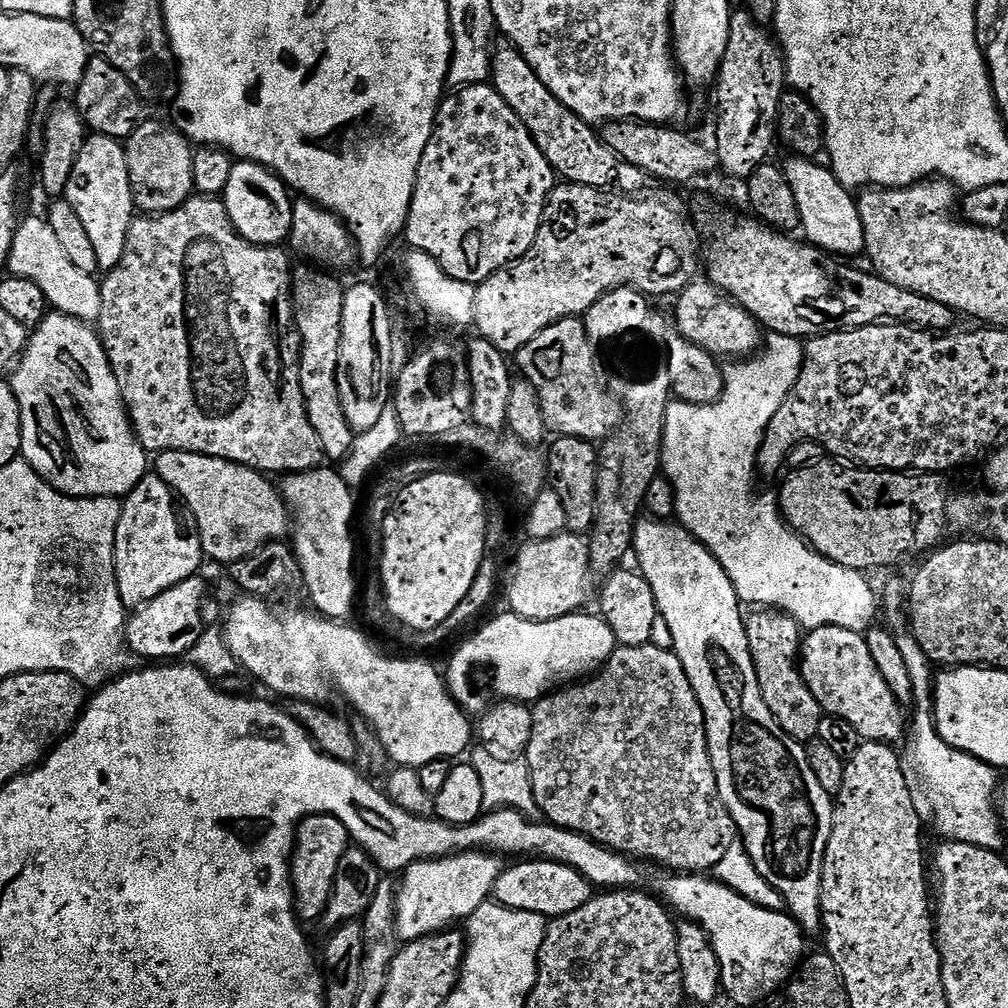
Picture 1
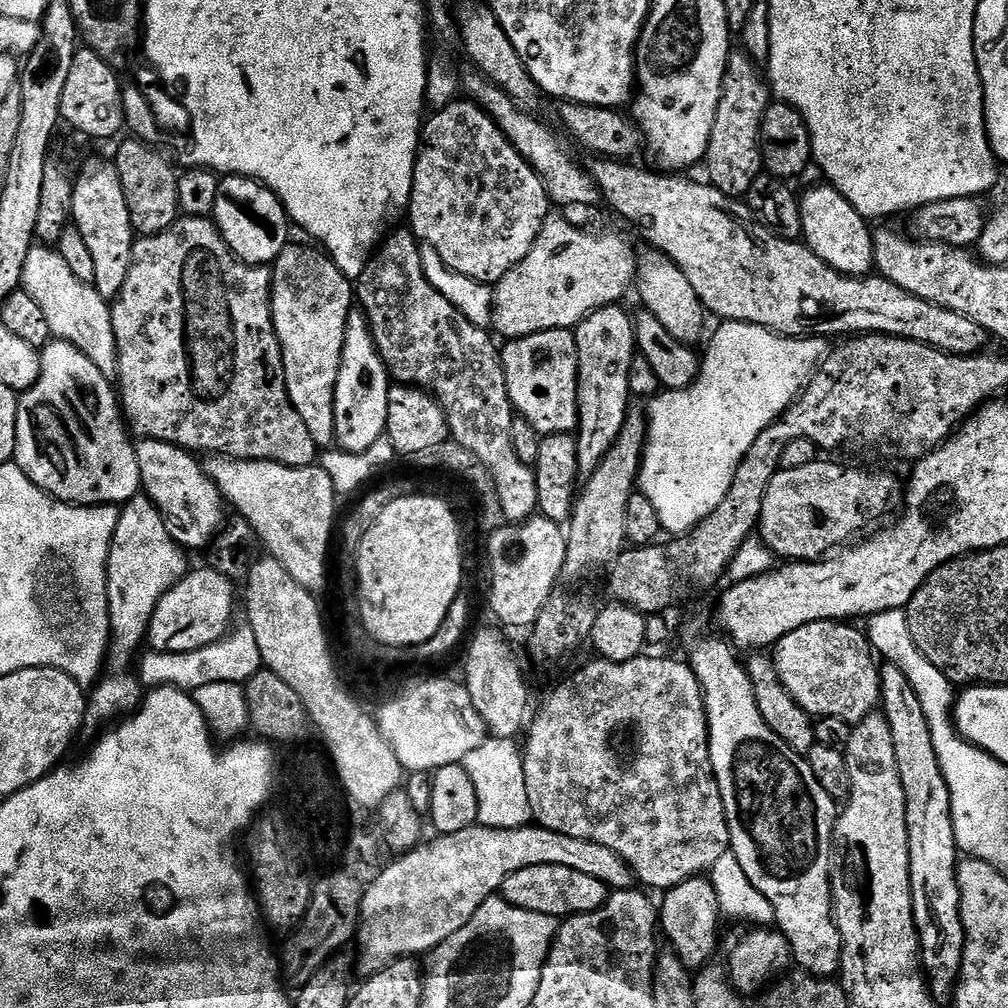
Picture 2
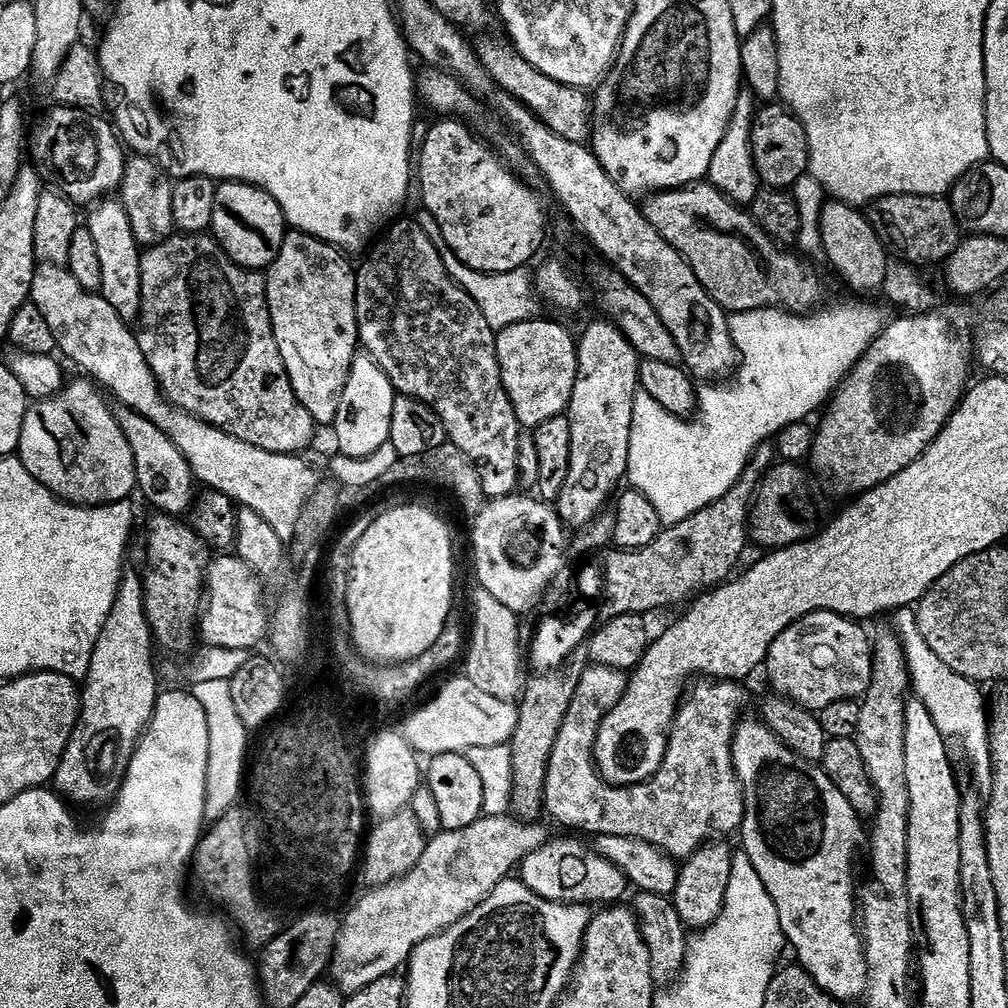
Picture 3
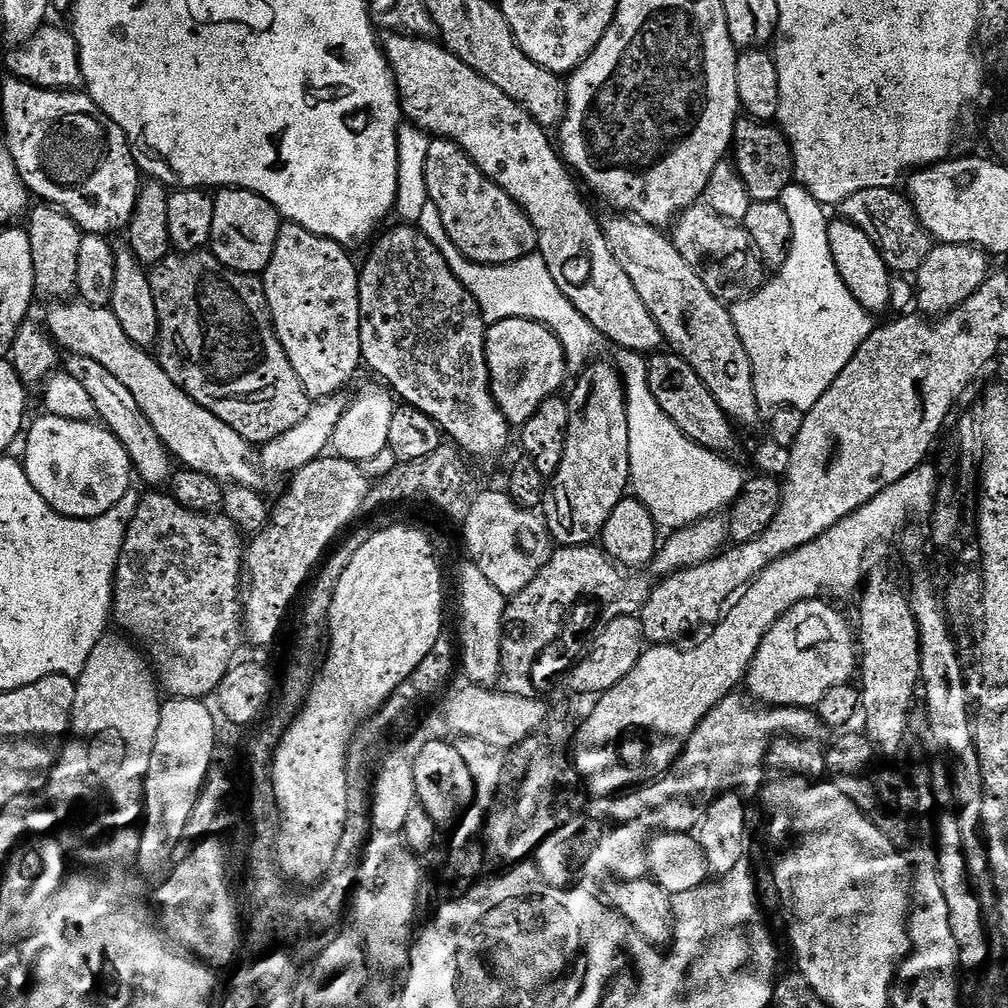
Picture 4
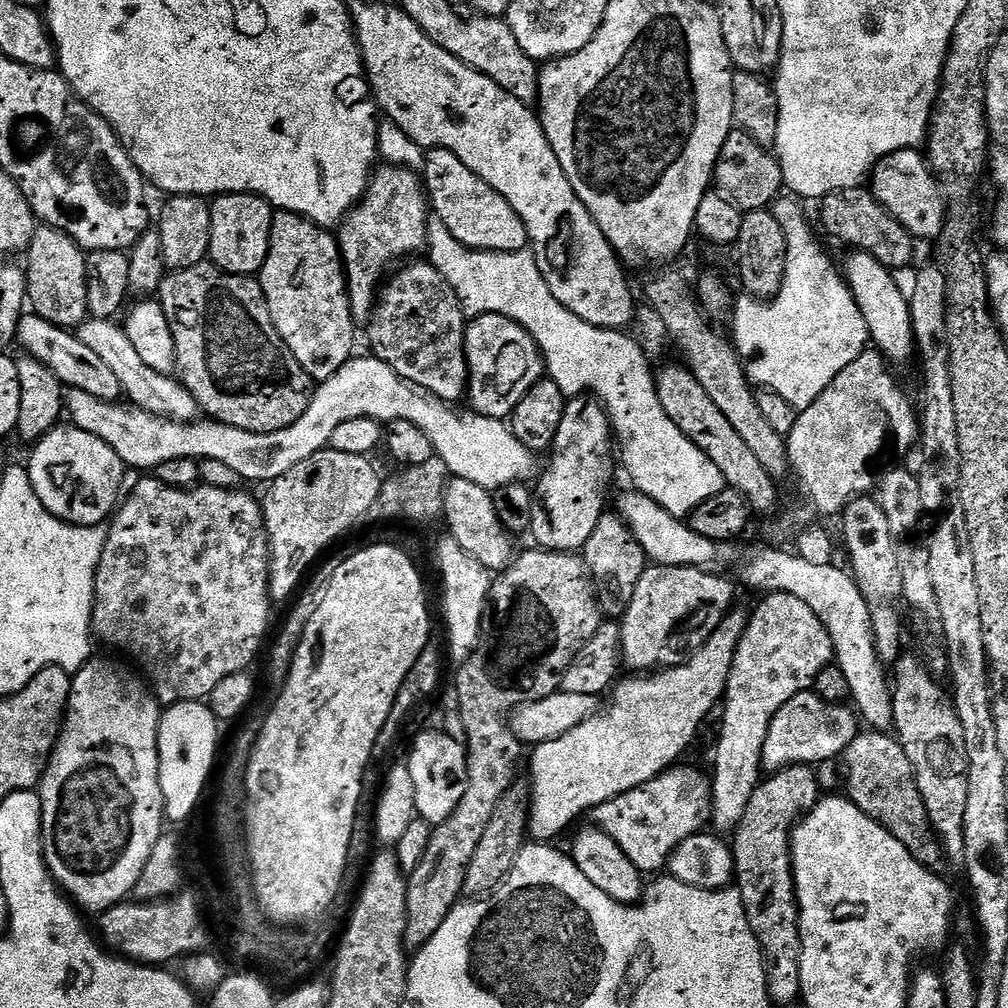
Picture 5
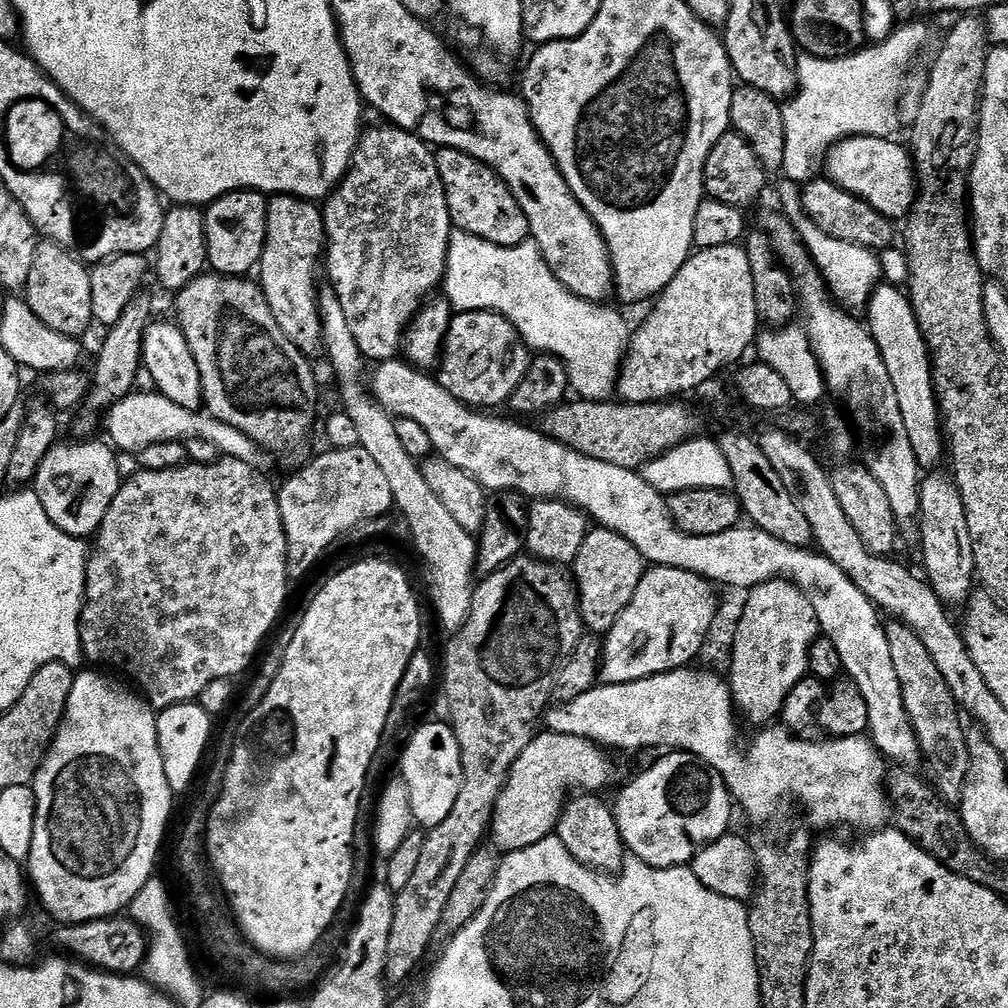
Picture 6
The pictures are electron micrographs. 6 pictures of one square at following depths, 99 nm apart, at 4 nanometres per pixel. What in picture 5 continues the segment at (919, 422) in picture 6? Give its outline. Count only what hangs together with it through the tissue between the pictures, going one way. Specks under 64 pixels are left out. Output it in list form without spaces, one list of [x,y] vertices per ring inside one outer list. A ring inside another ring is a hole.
[[[853,251],[851,255],[852,257],[842,264],[842,273],[859,310],[862,310],[866,326],[869,327],[870,341],[875,351],[879,352],[889,365],[904,364],[911,356],[913,359],[916,338],[912,329],[910,306],[908,300],[902,298],[902,292],[894,282],[893,269],[882,266],[882,262],[878,262],[878,258],[874,258],[869,252]]]

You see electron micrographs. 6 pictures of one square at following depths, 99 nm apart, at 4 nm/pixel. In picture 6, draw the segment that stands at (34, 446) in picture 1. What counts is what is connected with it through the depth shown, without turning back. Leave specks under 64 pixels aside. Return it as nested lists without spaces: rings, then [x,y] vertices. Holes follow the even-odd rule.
[[[57,442],[50,454],[46,454],[42,466],[36,471],[34,491],[50,522],[58,526],[58,530],[77,538],[88,538],[100,531],[106,510],[110,510],[110,502],[114,502],[120,489],[122,475],[116,461],[117,453],[107,443],[73,443]]]

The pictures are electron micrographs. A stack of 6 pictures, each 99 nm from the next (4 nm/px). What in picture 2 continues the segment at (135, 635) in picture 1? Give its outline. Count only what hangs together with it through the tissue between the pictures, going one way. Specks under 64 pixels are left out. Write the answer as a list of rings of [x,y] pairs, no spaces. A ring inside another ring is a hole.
[[[193,567],[188,575],[181,578],[158,602],[154,610],[152,625],[148,627],[147,643],[157,652],[184,652],[200,650],[218,643],[227,636],[233,627],[232,615],[236,612],[236,588],[232,585],[233,577],[219,567]]]

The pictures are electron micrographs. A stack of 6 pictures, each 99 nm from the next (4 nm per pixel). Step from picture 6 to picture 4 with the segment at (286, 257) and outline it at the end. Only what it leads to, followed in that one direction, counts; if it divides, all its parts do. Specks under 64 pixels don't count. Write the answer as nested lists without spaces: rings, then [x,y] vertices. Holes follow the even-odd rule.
[[[291,222],[281,223],[280,233],[278,234],[278,242],[274,246],[274,254],[267,268],[262,273],[264,282],[264,293],[268,299],[268,313],[272,316],[272,325],[276,331],[278,342],[282,342],[282,350],[286,350],[286,354],[290,358],[290,366],[294,366],[294,374],[298,374],[298,382],[302,382],[302,386],[306,390],[306,394],[313,401],[325,400],[328,396],[335,396],[341,393],[344,387],[352,380],[352,375],[356,371],[361,370],[362,361],[359,344],[359,278],[358,264],[348,257],[349,249],[345,245],[338,243],[337,240],[327,240],[324,236],[314,234],[310,230],[306,230],[302,226]]]

